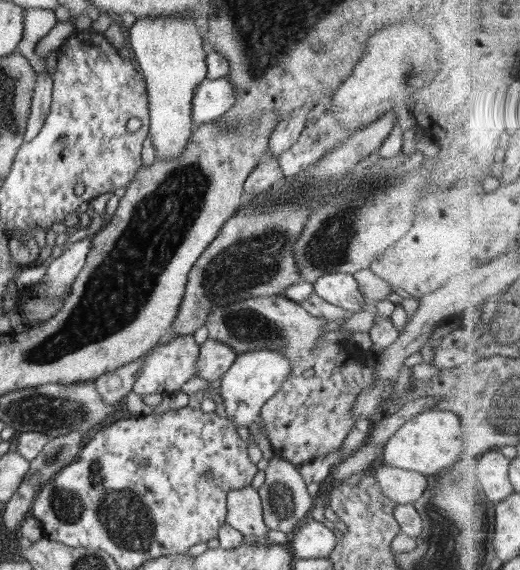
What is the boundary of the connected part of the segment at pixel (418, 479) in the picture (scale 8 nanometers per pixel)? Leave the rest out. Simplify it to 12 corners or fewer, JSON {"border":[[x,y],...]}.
{"border":[[381,461],[372,470],[383,494],[414,505],[431,478]]}

